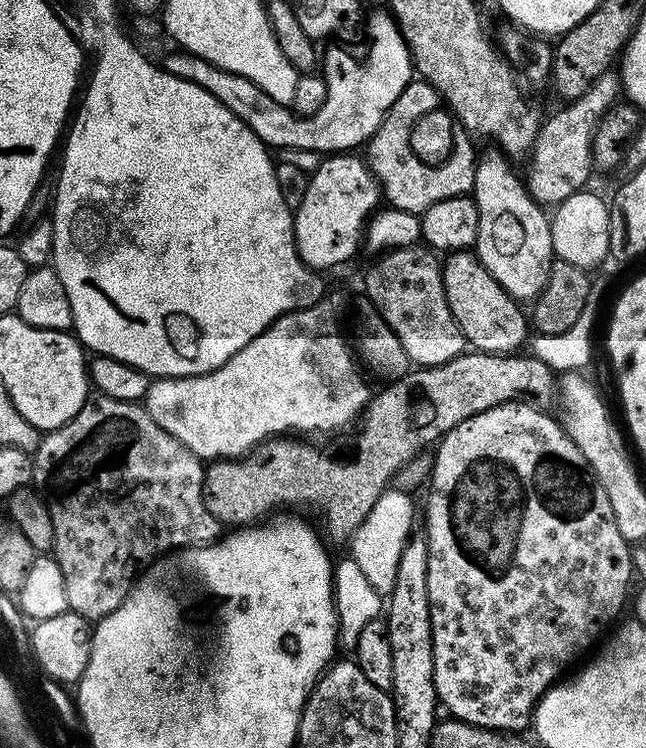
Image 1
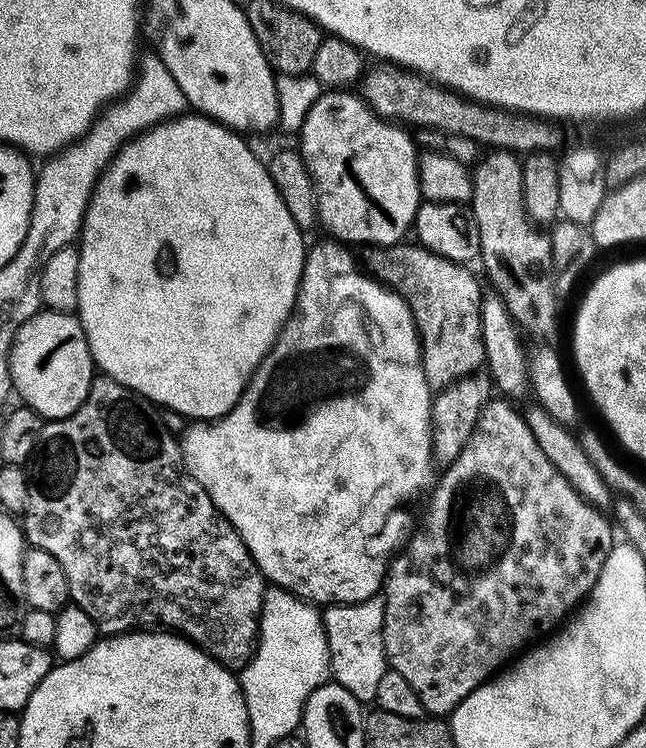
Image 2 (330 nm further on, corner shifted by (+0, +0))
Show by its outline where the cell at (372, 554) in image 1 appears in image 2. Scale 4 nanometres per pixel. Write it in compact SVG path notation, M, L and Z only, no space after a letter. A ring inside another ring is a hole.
M377 594L363 600L357 604L330 604L323 609L324 629L326 630L326 642L330 650L330 676L333 681L342 686L346 686L346 690L350 690L350 694L354 694L354 698L358 698L362 702L375 701L378 694L378 681L381 680L382 674L389 671L388 659L384 653L384 639L382 638L382 626L384 625L384 598L383 595Z

